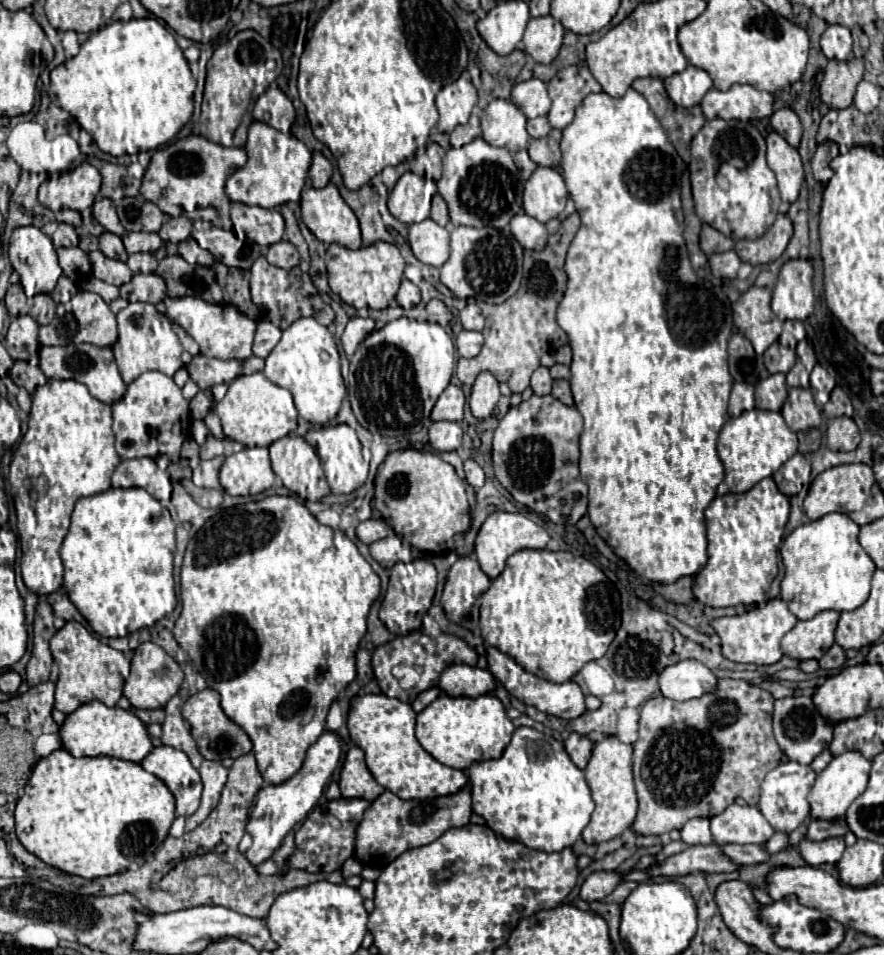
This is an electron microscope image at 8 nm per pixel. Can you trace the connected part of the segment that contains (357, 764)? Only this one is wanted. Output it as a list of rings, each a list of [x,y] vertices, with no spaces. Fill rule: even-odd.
[[[350,747],[350,751],[346,753],[340,773],[340,791],[342,797],[366,801],[374,801],[384,793],[384,787],[380,787],[368,771],[364,763],[364,751],[360,747]]]

